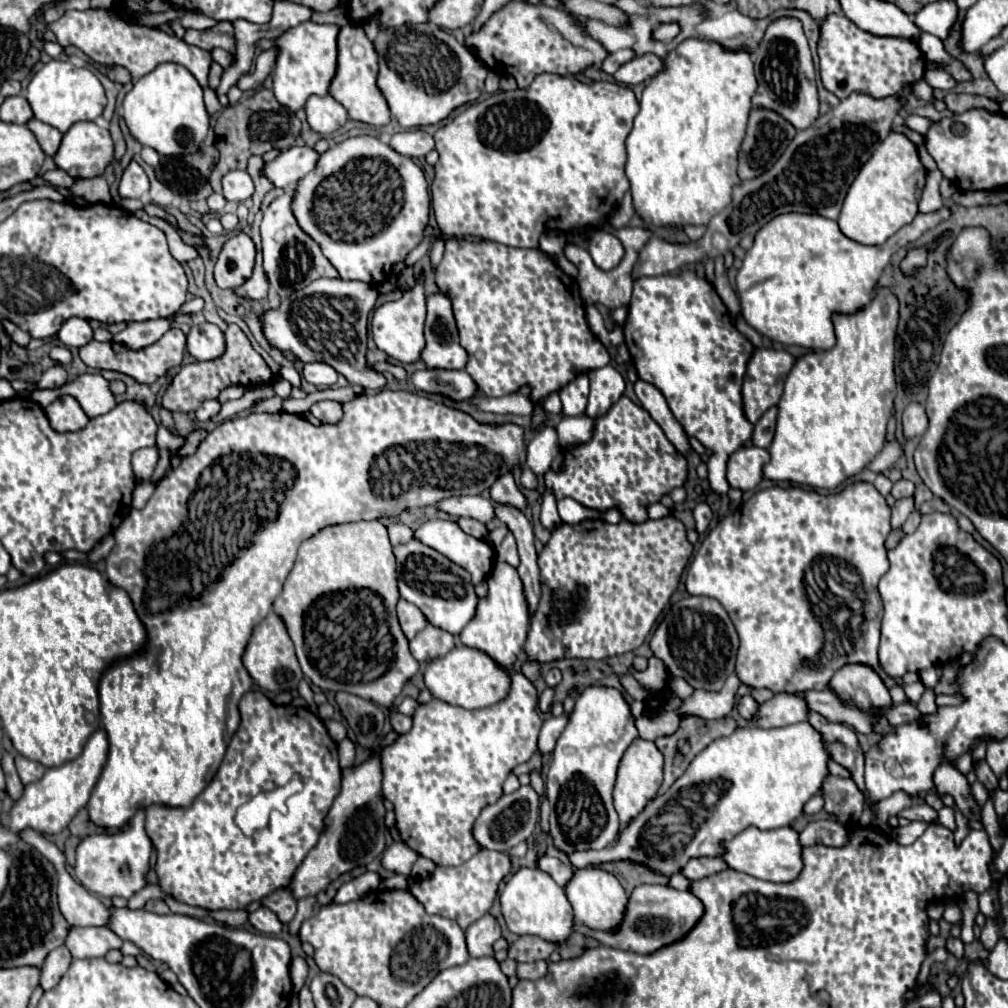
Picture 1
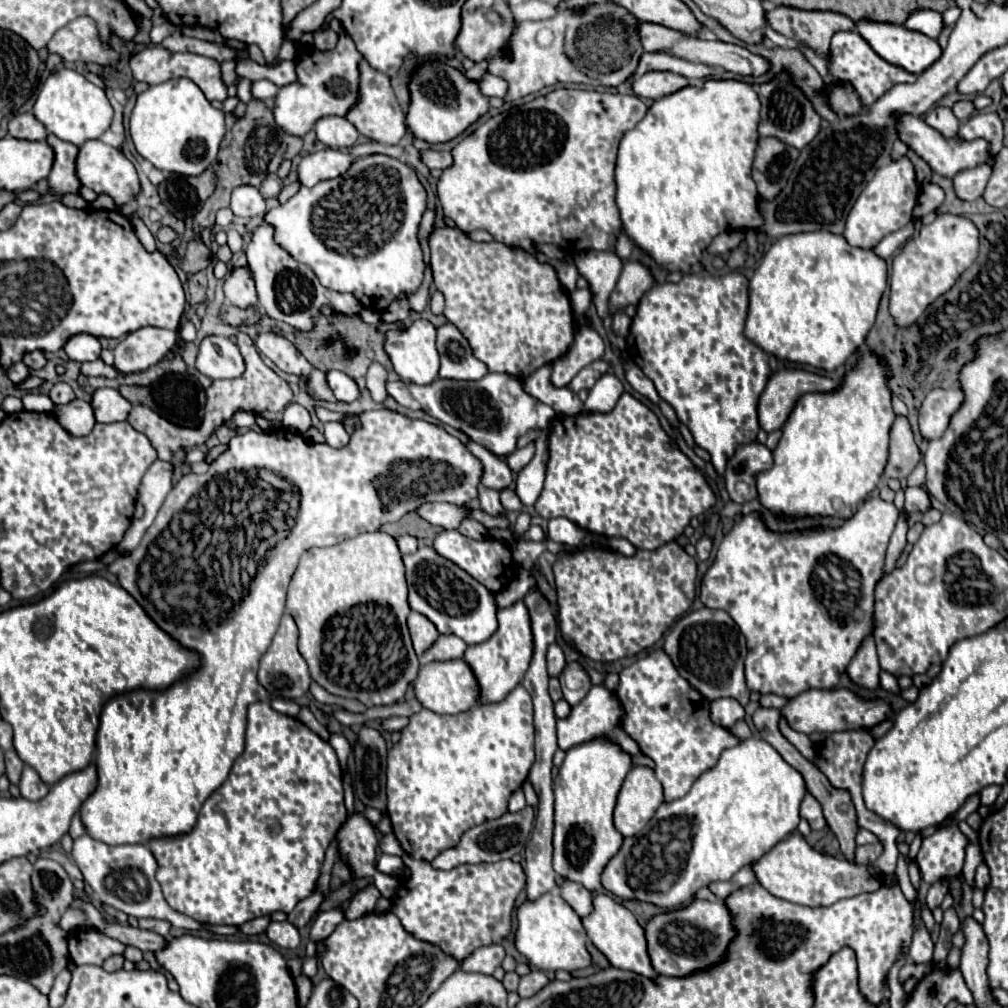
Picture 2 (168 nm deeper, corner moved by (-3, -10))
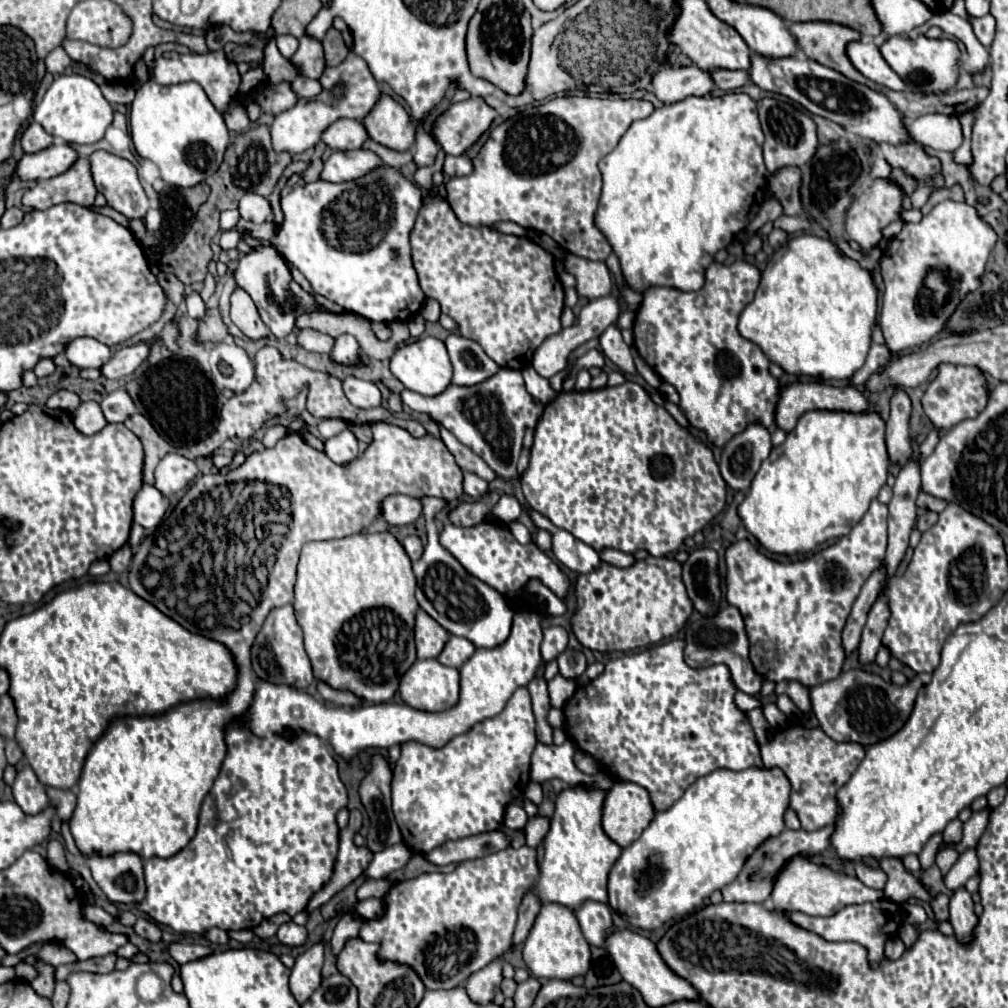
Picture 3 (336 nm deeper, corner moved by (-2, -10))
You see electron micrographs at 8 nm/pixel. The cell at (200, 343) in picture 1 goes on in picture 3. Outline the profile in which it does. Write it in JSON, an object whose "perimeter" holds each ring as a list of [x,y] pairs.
{"perimeter":[[[214,344],[210,350],[210,370],[214,380],[232,392],[246,390],[254,380],[250,356],[236,344]]]}

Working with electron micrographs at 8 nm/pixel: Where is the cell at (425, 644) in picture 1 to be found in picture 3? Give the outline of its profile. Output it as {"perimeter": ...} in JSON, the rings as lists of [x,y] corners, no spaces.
{"perimeter":[[[450,636],[450,640],[446,642],[444,650],[440,652],[440,656],[436,658],[440,664],[452,666],[452,668],[460,668],[472,654],[474,654],[476,646],[460,636]]]}

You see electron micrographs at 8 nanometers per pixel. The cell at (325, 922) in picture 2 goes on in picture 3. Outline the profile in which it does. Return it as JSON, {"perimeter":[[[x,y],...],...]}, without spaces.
{"perimeter":[[[324,940],[310,946],[296,958],[290,976],[290,990],[298,1004],[304,1004],[320,984],[320,970],[324,962]]]}

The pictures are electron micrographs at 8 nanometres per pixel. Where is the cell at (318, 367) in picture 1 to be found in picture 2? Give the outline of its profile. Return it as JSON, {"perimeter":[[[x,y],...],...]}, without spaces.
{"perimeter":[[[339,370],[327,372],[327,382],[331,384],[331,390],[335,392],[335,398],[341,400],[341,402],[353,402],[361,394],[357,382],[351,376],[347,376],[345,372],[339,372]]]}

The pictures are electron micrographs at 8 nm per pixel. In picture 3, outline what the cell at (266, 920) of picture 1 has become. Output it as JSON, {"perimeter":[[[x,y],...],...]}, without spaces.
{"perimeter":[[[286,922],[286,924],[282,924],[280,928],[278,928],[278,940],[282,942],[282,944],[286,944],[286,946],[302,946],[304,942],[306,942],[306,938],[308,938],[308,934],[306,934],[306,928],[304,926],[298,926],[298,924],[294,924],[294,922]]]}

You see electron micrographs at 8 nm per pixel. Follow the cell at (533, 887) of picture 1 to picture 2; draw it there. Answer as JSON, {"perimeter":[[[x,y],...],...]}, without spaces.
{"perimeter":[[[557,892],[543,894],[535,902],[523,902],[517,910],[517,922],[519,926],[515,932],[515,946],[529,960],[531,966],[549,972],[573,972],[579,968],[587,968],[591,964],[591,954],[585,948],[587,934],[581,924],[581,918]]]}

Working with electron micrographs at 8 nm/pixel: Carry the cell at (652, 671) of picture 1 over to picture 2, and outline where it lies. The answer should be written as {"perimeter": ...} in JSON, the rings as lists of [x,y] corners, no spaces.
{"perimeter":[[[653,650],[619,672],[615,698],[623,706],[619,726],[639,744],[639,750],[655,762],[655,776],[663,784],[665,802],[673,802],[689,792],[693,782],[713,768],[723,750],[741,740],[731,730],[713,724],[707,700],[673,666],[665,650]]]}

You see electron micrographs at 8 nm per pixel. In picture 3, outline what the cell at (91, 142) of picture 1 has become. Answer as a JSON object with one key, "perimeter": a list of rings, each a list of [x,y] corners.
{"perimeter":[[[96,150],[90,156],[90,170],[94,184],[98,192],[104,194],[108,206],[128,220],[146,216],[148,198],[132,162],[106,150]]]}

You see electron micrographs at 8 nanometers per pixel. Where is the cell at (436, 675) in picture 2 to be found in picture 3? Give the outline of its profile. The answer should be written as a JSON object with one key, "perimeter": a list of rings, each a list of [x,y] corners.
{"perimeter":[[[436,658],[416,660],[400,680],[402,700],[426,712],[442,712],[458,704],[460,674],[456,668],[440,664]]]}

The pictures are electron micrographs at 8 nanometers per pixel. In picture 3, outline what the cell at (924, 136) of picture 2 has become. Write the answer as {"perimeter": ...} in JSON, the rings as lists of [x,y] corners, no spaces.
{"perimeter":[[[750,52],[748,76],[762,90],[784,94],[784,96],[796,100],[798,104],[802,104],[808,112],[828,118],[828,120],[840,124],[844,130],[854,132],[862,138],[870,138],[878,144],[888,142],[894,146],[914,142],[914,140],[910,140],[910,136],[906,136],[904,116],[898,112],[898,108],[894,108],[894,104],[890,104],[890,100],[884,94],[880,94],[864,84],[858,84],[858,82],[846,78],[844,74],[840,74],[828,66],[822,66],[814,60],[808,60],[808,58],[798,60],[792,56],[766,58],[756,52]]]}

